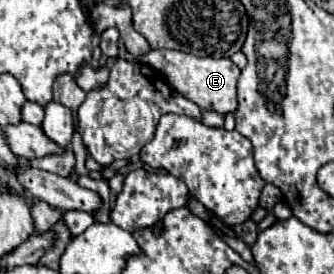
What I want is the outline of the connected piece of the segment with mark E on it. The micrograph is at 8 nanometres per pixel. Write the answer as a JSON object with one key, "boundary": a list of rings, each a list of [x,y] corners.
{"boundary":[[[151,50],[143,58],[139,58],[145,64],[151,64],[157,72],[167,76],[167,82],[177,92],[183,92],[189,100],[193,100],[201,110],[213,110],[219,114],[229,114],[237,110],[237,80],[239,80],[239,68],[229,58],[199,58],[193,54],[185,54],[179,50]]]}

